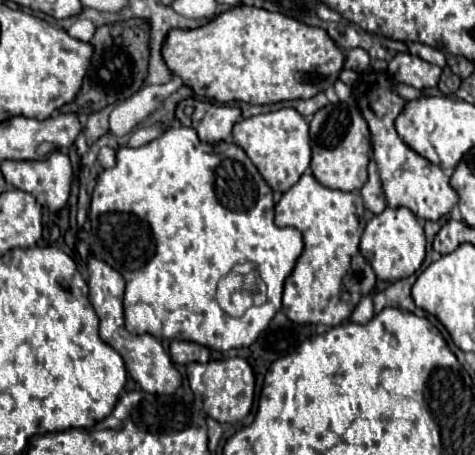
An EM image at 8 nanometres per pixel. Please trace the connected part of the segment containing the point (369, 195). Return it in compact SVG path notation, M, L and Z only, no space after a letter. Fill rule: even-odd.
M370 159L370 163L368 163L368 181L366 181L366 185L362 187L362 199L364 199L366 209L372 211L374 215L382 213L384 207L386 207L386 197L384 197L382 185L380 185L378 169L376 169L376 163L374 163L372 159Z

